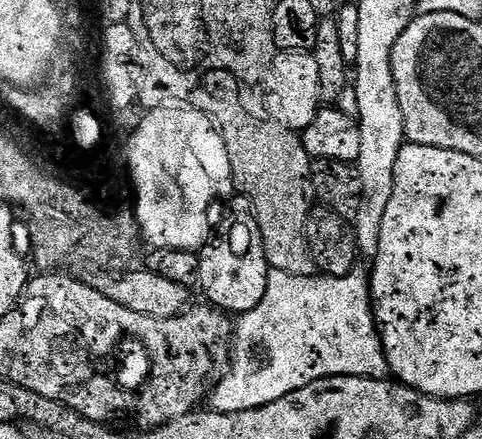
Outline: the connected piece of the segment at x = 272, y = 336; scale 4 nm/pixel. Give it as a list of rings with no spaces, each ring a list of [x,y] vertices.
[[[359,264],[355,266],[352,272],[348,272],[348,276],[332,276],[331,274],[324,274],[321,272],[315,272],[312,276],[292,276],[292,272],[280,272],[279,270],[271,270],[268,276],[268,288],[264,292],[264,300],[260,300],[260,304],[256,304],[254,310],[250,310],[246,314],[241,315],[236,322],[236,333],[232,338],[232,351],[234,350],[234,363],[230,366],[230,371],[223,376],[222,379],[217,379],[216,385],[211,389],[208,395],[208,402],[213,409],[219,410],[220,412],[244,412],[248,408],[260,408],[264,404],[272,404],[272,400],[280,400],[280,396],[288,396],[288,392],[296,392],[296,388],[304,388],[304,384],[312,384],[312,380],[320,380],[321,378],[331,378],[332,376],[364,376],[365,378],[385,378],[390,374],[390,365],[386,359],[386,353],[382,347],[382,338],[378,334],[378,325],[374,322],[374,308],[372,305],[372,299],[370,296],[370,275],[367,267]]]

